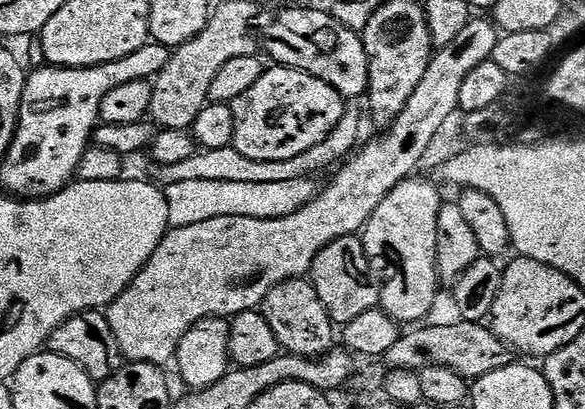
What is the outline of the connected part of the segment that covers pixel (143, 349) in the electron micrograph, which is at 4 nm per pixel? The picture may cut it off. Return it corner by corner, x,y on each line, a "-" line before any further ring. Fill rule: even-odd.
472,18
461,34
449,45
438,48
432,54
429,69
425,69
425,77
421,77
421,85
413,89
413,97
409,97
409,105
401,109
397,121
378,137
362,144
342,164
341,170
327,188
320,190
309,204
295,213
289,213
280,219
255,220
253,217
221,216
213,220
201,221
200,224
171,227
167,235
157,245
153,257
137,273
137,277
115,302
106,308
105,314
113,333
117,337
117,345
121,349
124,360
133,363
158,363
167,365
174,360
177,345
181,345
181,337
197,325
202,319
227,319
262,308
265,297
277,285
290,279
302,279
310,272
313,261
325,245
337,241
341,237
359,235
366,227
369,217
401,185
401,181
412,178
419,167
419,162
427,155
427,150
435,143
439,130
448,126
448,114
459,109
461,84
469,77
472,69
477,69
486,59
491,57
493,49
497,49
500,30
490,18

